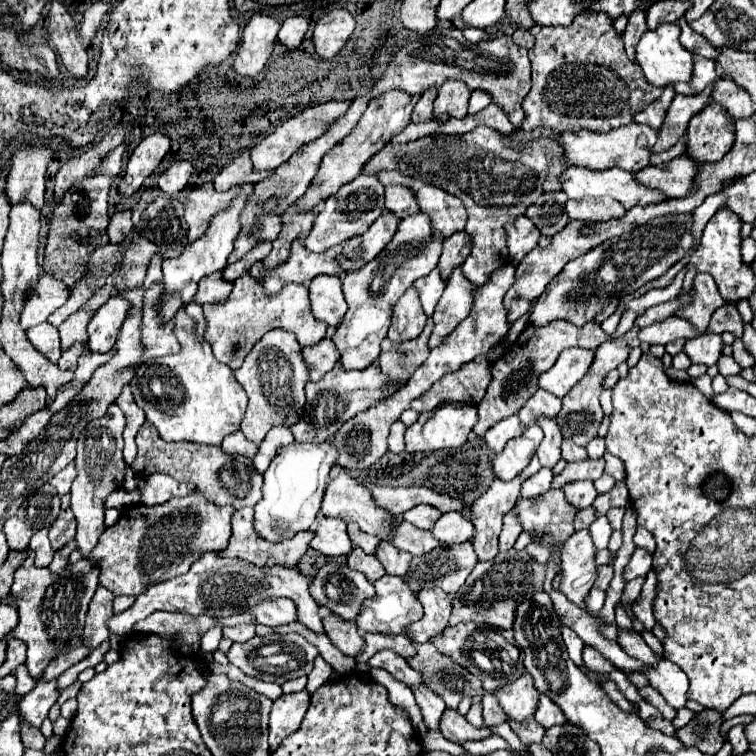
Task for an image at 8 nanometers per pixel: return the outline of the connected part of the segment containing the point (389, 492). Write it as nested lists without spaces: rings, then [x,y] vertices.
[[[408,485],[408,487],[398,487],[398,489],[372,487],[372,495],[380,507],[386,507],[396,517],[402,517],[402,513],[406,513],[408,509],[412,509],[420,503],[432,505],[440,513],[448,513],[448,511],[464,513],[466,511],[466,505],[462,501],[452,499],[448,495],[442,495],[442,493],[436,493],[424,485]]]

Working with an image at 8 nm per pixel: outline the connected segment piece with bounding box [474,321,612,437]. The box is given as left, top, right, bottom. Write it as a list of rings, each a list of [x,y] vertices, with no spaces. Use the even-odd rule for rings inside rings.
[[[552,321],[552,323],[544,325],[544,327],[526,327],[524,333],[518,337],[518,341],[504,355],[504,359],[500,359],[500,361],[496,361],[492,365],[494,379],[492,379],[492,383],[488,387],[486,397],[480,401],[480,407],[478,407],[480,419],[478,419],[476,427],[474,427],[474,433],[478,437],[484,437],[484,433],[492,425],[496,425],[496,421],[502,421],[504,417],[516,415],[522,409],[522,405],[538,389],[540,373],[548,371],[556,363],[556,357],[564,349],[568,349],[568,347],[584,347],[584,349],[596,351],[598,345],[602,345],[608,339],[612,339],[612,337],[606,335],[602,331],[602,327],[598,323],[594,323],[594,321],[590,321],[584,327],[574,327],[568,321]]]

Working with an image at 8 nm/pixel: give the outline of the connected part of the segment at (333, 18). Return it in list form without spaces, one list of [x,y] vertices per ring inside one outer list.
[[[334,9],[328,15],[324,15],[316,23],[312,35],[312,43],[318,57],[324,61],[334,61],[346,45],[346,41],[350,39],[350,35],[354,33],[354,27],[356,21],[346,9]]]

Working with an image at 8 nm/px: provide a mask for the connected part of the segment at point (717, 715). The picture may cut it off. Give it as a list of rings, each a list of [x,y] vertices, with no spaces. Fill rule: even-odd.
[[[702,709],[700,713],[694,713],[692,721],[686,727],[676,731],[676,737],[688,747],[696,747],[702,753],[716,755],[724,745],[724,737],[720,735],[722,721],[724,719],[720,711]]]

